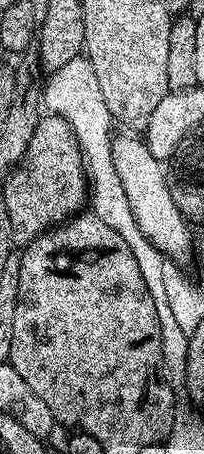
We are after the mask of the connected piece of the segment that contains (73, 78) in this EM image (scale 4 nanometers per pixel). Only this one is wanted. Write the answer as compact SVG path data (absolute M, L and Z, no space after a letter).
M85 55L69 59L61 68L46 78L47 86L41 89L41 105L48 114L65 119L77 139L79 149L83 153L83 164L89 182L89 209L96 213L101 223L113 227L121 239L133 251L133 259L137 259L137 267L141 269L141 279L145 279L145 287L149 287L149 295L153 295L157 307L157 323L161 325L161 351L166 372L170 380L182 382L185 371L185 351L187 350L187 333L181 329L172 314L168 300L165 299L164 276L161 275L165 257L142 234L141 227L134 219L133 208L129 207L128 196L121 187L121 179L117 176L117 167L113 167L113 118L109 107L105 107L105 99L101 96L101 87L97 83L97 74L93 72L93 63Z

